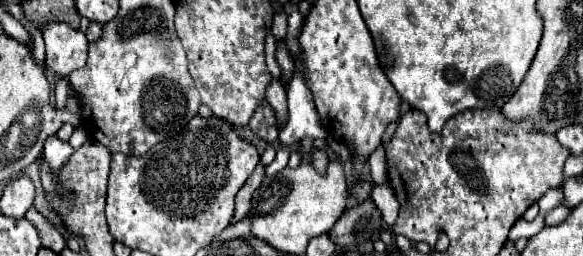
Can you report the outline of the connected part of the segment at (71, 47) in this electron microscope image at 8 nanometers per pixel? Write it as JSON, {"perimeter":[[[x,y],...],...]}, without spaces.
{"perimeter":[[[48,22],[42,34],[50,70],[78,70],[86,64],[88,40],[82,30],[74,30],[66,22]]]}

